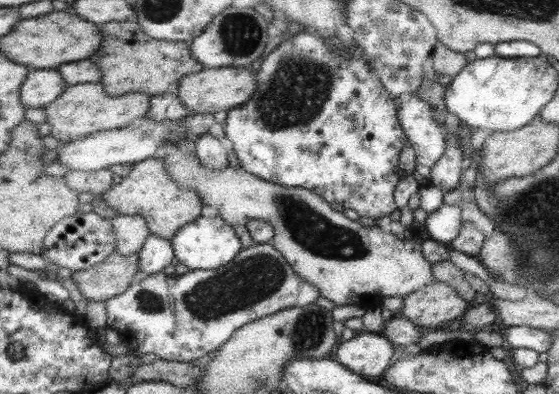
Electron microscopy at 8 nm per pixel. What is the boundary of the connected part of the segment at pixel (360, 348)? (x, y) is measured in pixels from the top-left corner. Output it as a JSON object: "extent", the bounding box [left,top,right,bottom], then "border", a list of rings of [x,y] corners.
{"extent":[332,332,395,378],"border":[[[358,332],[346,341],[341,340],[332,357],[353,371],[353,374],[366,378],[367,376],[381,376],[383,370],[389,366],[391,356],[395,356],[393,348],[385,337]]]}

